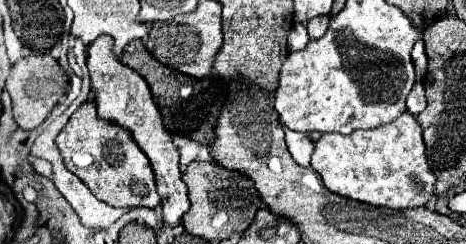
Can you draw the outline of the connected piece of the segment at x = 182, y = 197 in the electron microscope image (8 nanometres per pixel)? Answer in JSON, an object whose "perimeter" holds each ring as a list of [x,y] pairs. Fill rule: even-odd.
{"perimeter":[[[102,35],[98,37],[90,47],[86,55],[86,65],[90,71],[90,87],[94,93],[94,103],[100,119],[112,121],[132,133],[132,139],[138,143],[138,147],[146,153],[150,159],[154,177],[156,177],[156,191],[162,197],[162,215],[166,225],[180,225],[182,215],[188,211],[190,201],[188,201],[188,191],[184,181],[180,179],[180,169],[178,169],[178,147],[174,145],[170,133],[162,125],[162,117],[158,113],[158,107],[152,99],[150,87],[140,79],[136,71],[130,67],[122,65],[118,57],[112,53],[112,37]],[[158,119],[160,119],[160,129],[158,129]]]}

